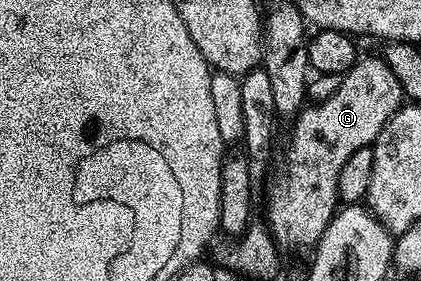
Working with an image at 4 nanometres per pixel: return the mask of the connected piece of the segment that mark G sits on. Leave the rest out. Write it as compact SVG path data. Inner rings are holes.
M362 57L343 75L334 94L322 102L306 105L292 119L293 131L289 134L289 147L285 150L285 175L270 184L269 199L265 202L265 214L269 217L267 230L278 247L286 246L289 250L297 250L300 246L316 247L339 209L339 172L343 172L343 164L347 164L359 148L372 146L393 113L401 109L403 95L399 80L395 80L395 76L380 61L377 62Z

